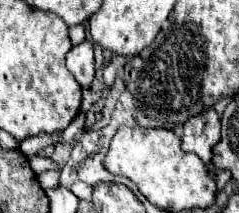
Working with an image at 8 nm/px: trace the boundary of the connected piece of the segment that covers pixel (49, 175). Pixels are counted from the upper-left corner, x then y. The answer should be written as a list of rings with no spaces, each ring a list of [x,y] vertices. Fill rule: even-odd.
[[[45,170],[39,174],[39,184],[43,190],[59,186],[59,170]]]

